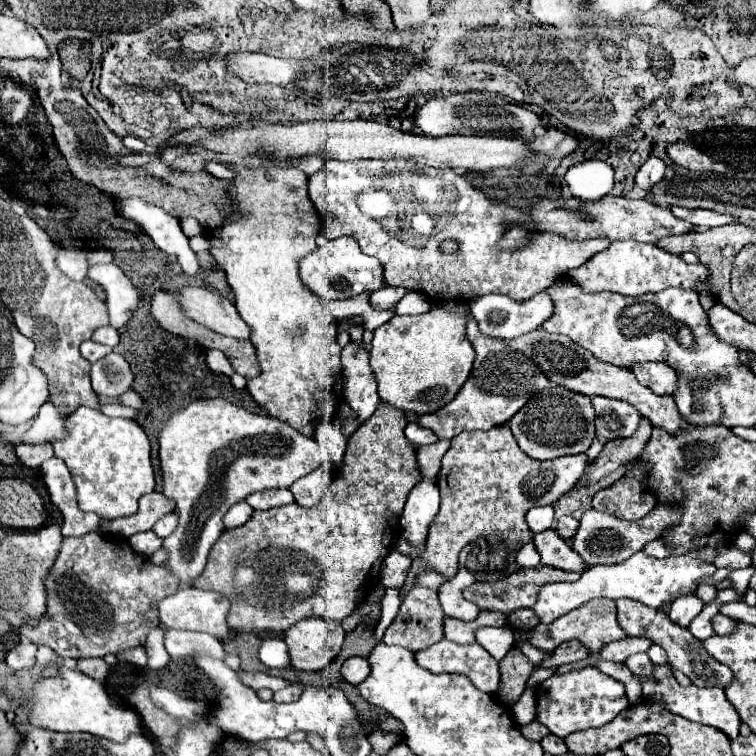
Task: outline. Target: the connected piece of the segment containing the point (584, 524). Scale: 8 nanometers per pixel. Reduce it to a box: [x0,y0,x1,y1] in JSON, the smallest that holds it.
[572,507,676,565]

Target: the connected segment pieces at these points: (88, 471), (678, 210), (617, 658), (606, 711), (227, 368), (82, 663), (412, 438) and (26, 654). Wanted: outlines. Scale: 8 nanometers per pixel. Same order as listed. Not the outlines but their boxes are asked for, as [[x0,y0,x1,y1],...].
[[52,407,155,519],[672,207,734,229],[602,637,650,663],[536,667,628,737],[206,349,234,376],[76,659,110,679],[406,423,438,447],[6,641,36,671]]

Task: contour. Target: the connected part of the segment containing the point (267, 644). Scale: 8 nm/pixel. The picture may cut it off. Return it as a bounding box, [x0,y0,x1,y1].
[260,639,288,669]

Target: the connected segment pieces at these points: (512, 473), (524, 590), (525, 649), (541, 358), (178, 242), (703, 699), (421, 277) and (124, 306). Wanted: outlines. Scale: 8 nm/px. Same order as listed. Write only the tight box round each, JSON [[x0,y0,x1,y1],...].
[[400,425,586,595],[462,564,580,615],[518,641,552,667],[504,327,682,435],[118,199,198,275],[639,665,740,739],[308,161,610,301],[88,263,140,329]]

